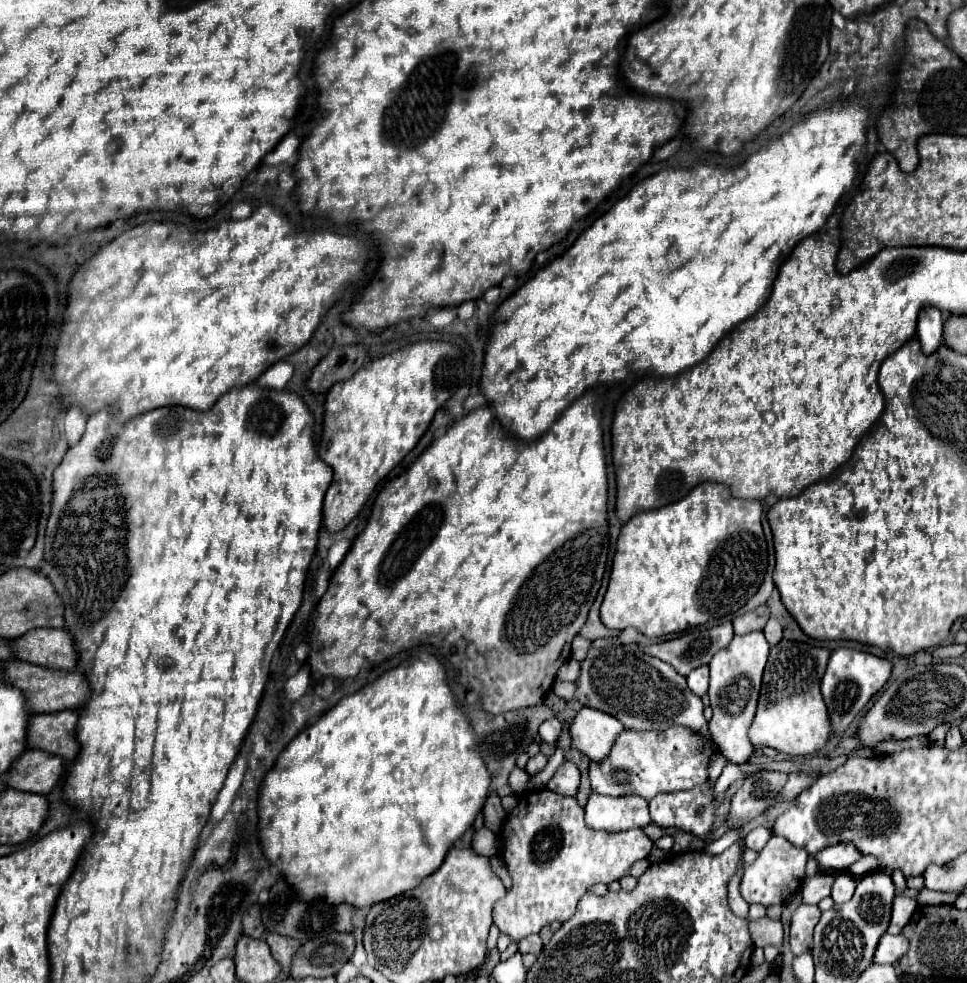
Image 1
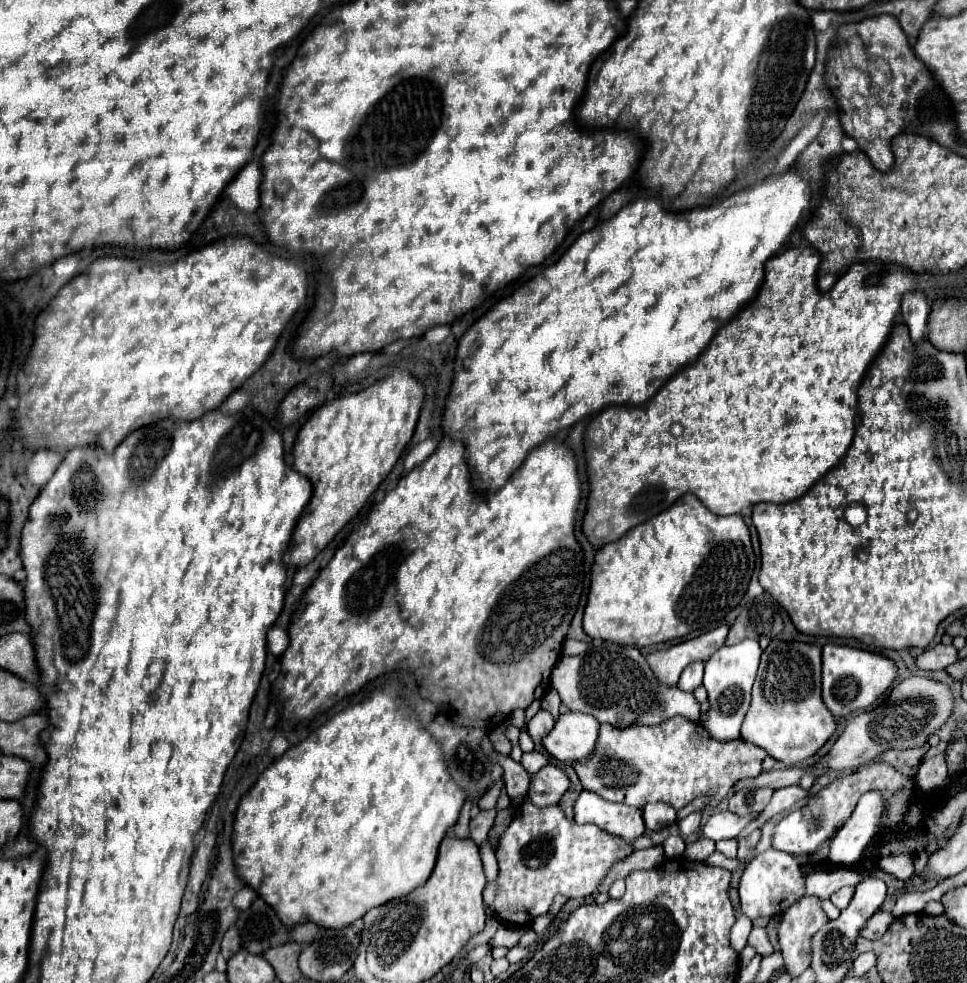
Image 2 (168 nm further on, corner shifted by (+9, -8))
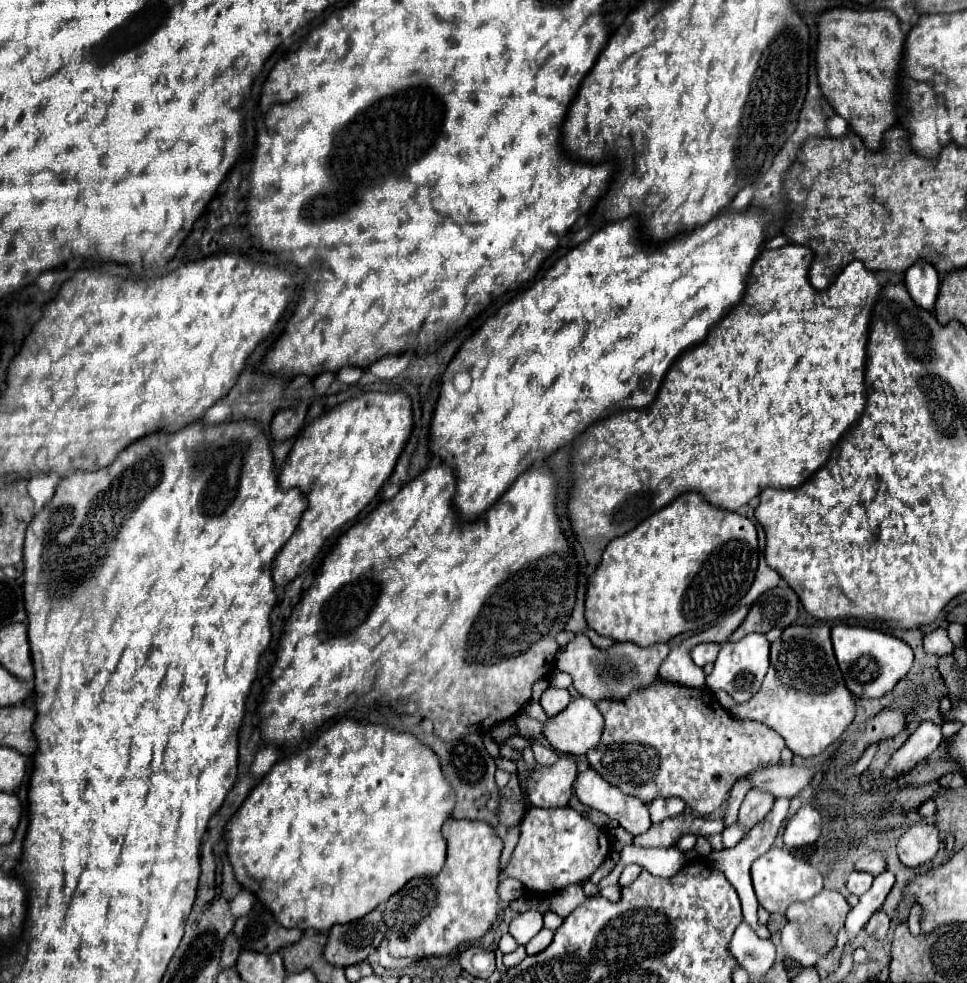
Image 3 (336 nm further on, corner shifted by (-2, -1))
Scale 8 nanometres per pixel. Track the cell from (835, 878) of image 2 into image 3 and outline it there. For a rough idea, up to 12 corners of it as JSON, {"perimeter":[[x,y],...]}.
{"perimeter":[[871,852],[857,860],[855,870],[873,876],[885,870],[885,854]]}

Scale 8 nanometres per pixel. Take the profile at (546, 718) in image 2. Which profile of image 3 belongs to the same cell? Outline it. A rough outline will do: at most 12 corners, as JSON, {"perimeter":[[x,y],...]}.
{"perimeter":[[547,688],[541,706],[547,716],[567,708],[571,696],[563,688]]}

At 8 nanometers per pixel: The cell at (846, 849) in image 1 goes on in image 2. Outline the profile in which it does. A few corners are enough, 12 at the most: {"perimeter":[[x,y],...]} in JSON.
{"perimeter":[[862,795],[830,843],[826,861],[852,867],[872,841],[884,801]]}

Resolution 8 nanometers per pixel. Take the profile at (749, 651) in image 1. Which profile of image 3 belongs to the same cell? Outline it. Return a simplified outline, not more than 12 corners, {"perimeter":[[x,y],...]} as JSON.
{"perimeter":[[769,640],[721,644],[711,690],[747,702],[769,668]]}

